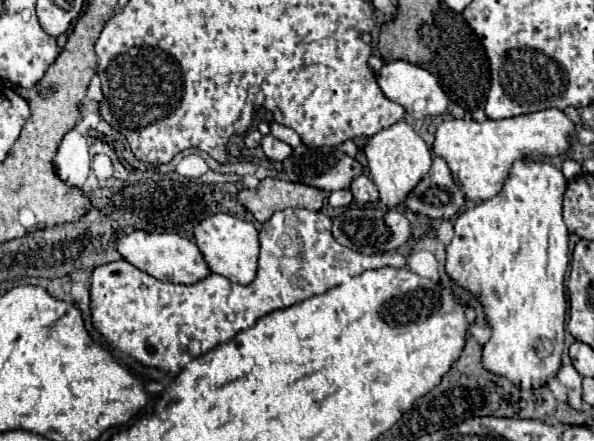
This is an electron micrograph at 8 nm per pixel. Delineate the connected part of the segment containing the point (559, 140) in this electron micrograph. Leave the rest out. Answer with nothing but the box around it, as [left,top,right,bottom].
[431,109,573,201]

